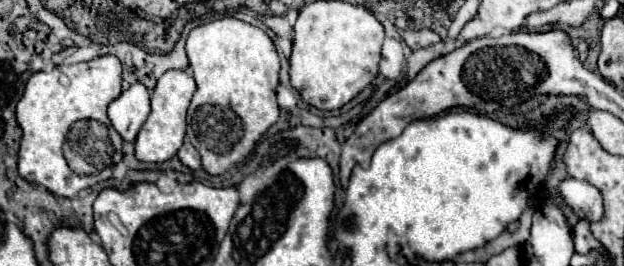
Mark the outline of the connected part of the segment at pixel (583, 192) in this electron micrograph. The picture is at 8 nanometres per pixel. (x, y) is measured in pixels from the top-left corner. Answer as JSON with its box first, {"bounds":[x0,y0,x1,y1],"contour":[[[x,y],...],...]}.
{"bounds":[559,178,603,222],"contour":[[[567,178],[559,184],[559,194],[561,194],[561,200],[567,206],[571,206],[571,210],[581,218],[589,222],[603,220],[603,198],[595,186],[583,180]]]}

